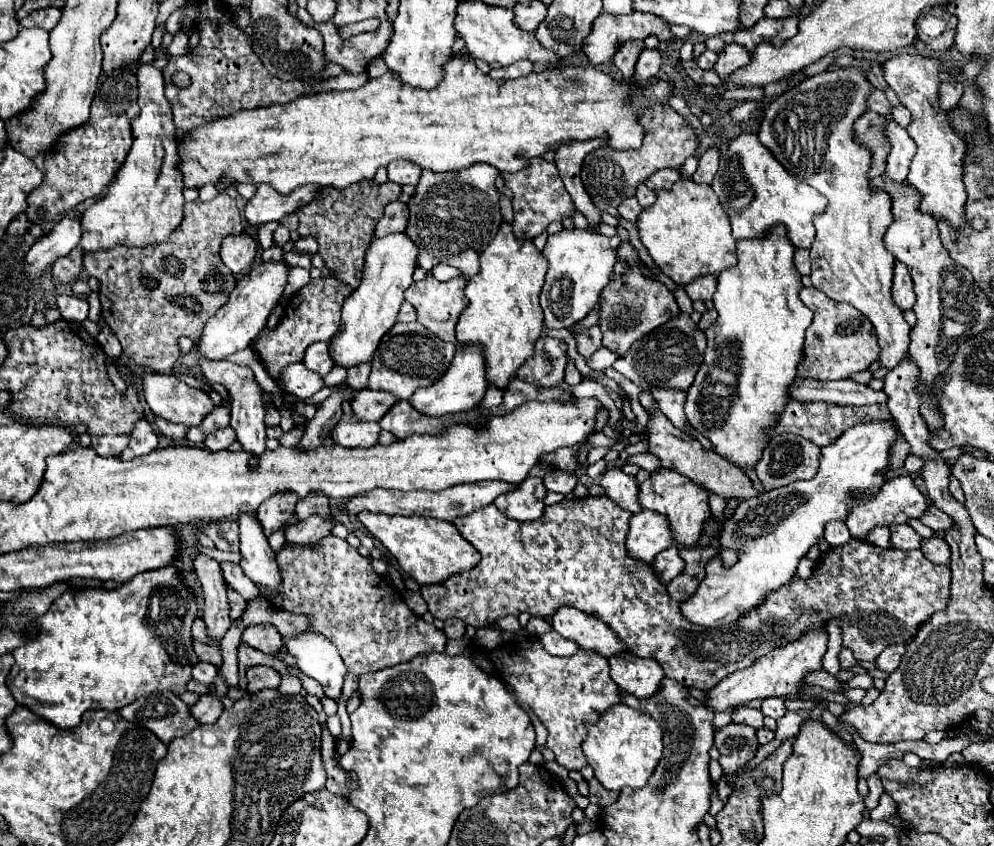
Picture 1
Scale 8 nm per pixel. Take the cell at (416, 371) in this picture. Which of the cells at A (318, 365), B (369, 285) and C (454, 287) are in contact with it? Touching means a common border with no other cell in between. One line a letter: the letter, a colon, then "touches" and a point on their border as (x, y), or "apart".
A: apart
B: touches (380, 340)
C: touches (434, 333)

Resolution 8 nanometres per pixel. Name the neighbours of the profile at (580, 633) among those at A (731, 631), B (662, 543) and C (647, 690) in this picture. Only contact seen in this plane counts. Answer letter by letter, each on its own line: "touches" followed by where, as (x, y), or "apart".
A: touches (596, 618)
B: apart
C: touches (617, 654)

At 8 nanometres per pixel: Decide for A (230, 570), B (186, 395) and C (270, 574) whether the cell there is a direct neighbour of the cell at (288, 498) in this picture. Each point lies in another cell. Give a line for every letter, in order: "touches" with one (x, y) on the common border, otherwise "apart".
A: apart
B: apart
C: touches (260, 524)

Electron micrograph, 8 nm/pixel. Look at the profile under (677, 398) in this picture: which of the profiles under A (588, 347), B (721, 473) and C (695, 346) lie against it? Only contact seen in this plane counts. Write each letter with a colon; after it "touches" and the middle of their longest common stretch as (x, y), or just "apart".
A: apart
B: touches (680, 429)
C: touches (667, 389)

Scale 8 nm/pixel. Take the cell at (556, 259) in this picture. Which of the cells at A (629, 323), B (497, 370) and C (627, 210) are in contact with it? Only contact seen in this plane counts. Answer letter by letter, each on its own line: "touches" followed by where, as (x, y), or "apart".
A: touches (604, 288)
B: touches (541, 288)
C: apart

